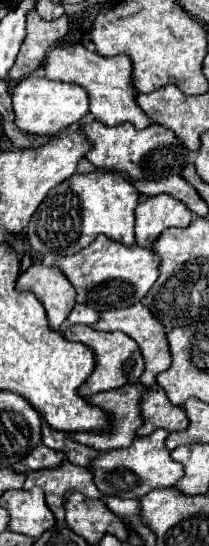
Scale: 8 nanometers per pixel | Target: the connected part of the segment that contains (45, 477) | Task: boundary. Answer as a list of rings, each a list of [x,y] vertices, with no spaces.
[[[67,458],[57,468],[33,470],[27,474],[25,488],[39,486],[45,492],[47,506],[57,518],[57,526],[63,524],[63,496],[67,492],[81,492],[89,498],[101,498],[101,492],[93,484],[93,474],[87,468],[71,464]]]

